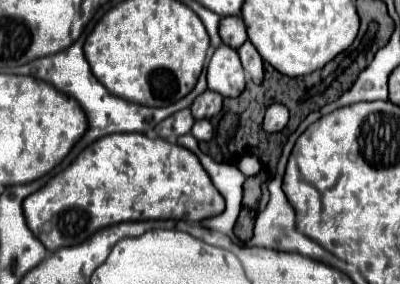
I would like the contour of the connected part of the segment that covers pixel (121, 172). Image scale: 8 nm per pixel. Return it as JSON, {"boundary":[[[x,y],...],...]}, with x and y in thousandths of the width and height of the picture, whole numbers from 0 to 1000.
{"boundary":[[[288,468],[253,482],[218,518],[163,602],[138,616],[108,665],[58,708],[58,743],[73,806],[113,870],[173,870],[208,856],[218,835],[258,799],[308,778],[373,778],[373,771],[458,771],[508,778],[563,743],[563,701],[533,658],[518,602],[498,560],[453,511],[428,511],[413,489],[373,489],[358,468]]]}

